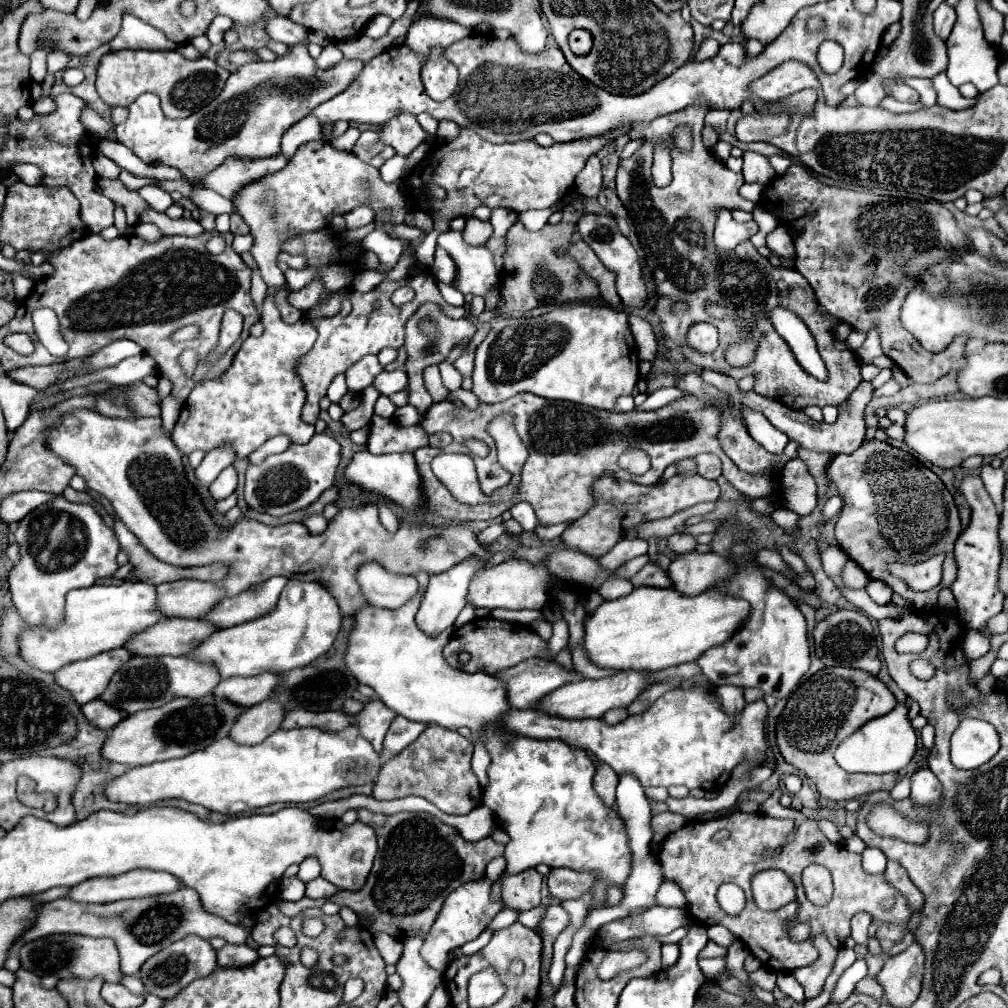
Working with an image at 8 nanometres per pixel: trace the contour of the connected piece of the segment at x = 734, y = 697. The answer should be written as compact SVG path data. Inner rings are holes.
M724 685L724 687L716 687L714 693L718 695L720 703L722 703L722 711L726 711L728 715L740 715L740 709L744 709L744 697L742 697L742 687L734 687L734 685Z

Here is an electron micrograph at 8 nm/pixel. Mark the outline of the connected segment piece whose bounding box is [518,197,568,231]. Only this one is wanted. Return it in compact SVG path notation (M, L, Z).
M564 197L560 203L556 203L552 208L544 210L528 210L518 214L518 219L524 224L525 228L531 231L541 229L547 222L549 217L557 211L562 209L566 205L568 197Z

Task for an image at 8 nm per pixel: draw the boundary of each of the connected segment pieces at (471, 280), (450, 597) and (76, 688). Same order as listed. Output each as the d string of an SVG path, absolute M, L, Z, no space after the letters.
M448 231L440 235L438 245L444 247L456 263L454 287L462 293L484 297L488 287L492 287L498 277L492 251L488 251L486 247L472 247L464 243L460 231Z
M468 559L456 567L452 567L450 571L444 571L444 573L438 573L438 575L432 575L430 577L430 583L428 583L428 591L422 599L422 605L416 613L416 625L420 627L420 631L426 631L426 635L432 635L436 637L438 633L442 633L444 629L452 627L452 623L456 621L458 613L464 609L464 595L468 591L468 583L472 579L472 575L480 569L478 561L476 559Z
M122 647L112 649L106 653L94 655L92 659L64 665L60 671L54 673L54 681L62 689L66 689L78 705L84 705L84 703L96 699L100 695L100 691L104 691L108 687L112 675L130 657L132 657L132 653L128 653Z

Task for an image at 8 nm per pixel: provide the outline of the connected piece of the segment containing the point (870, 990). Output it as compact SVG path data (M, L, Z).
M864 977L860 983L856 983L856 989L854 991L863 993L864 995L870 995L874 999L882 999L882 987L872 977Z

